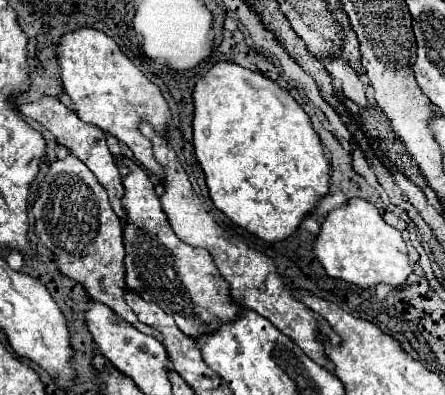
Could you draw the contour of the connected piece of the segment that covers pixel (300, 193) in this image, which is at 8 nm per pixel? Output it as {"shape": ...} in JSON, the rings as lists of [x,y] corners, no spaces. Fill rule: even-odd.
{"shape":[[[217,62],[215,66],[209,68],[207,74],[197,78],[197,84],[195,84],[195,90],[193,90],[193,106],[195,106],[195,110],[193,110],[193,146],[195,146],[197,160],[199,160],[201,168],[205,170],[205,180],[207,180],[207,188],[209,188],[213,204],[227,218],[231,218],[235,224],[249,230],[251,234],[255,234],[261,240],[277,242],[277,240],[291,236],[297,230],[299,222],[309,214],[309,210],[319,202],[319,198],[323,194],[327,194],[327,188],[329,188],[329,162],[325,158],[325,148],[321,144],[319,134],[311,126],[311,118],[301,108],[301,104],[289,94],[289,90],[281,88],[275,80],[267,78],[263,72],[255,72],[255,70],[249,70],[249,68],[237,66],[233,62]]]}

